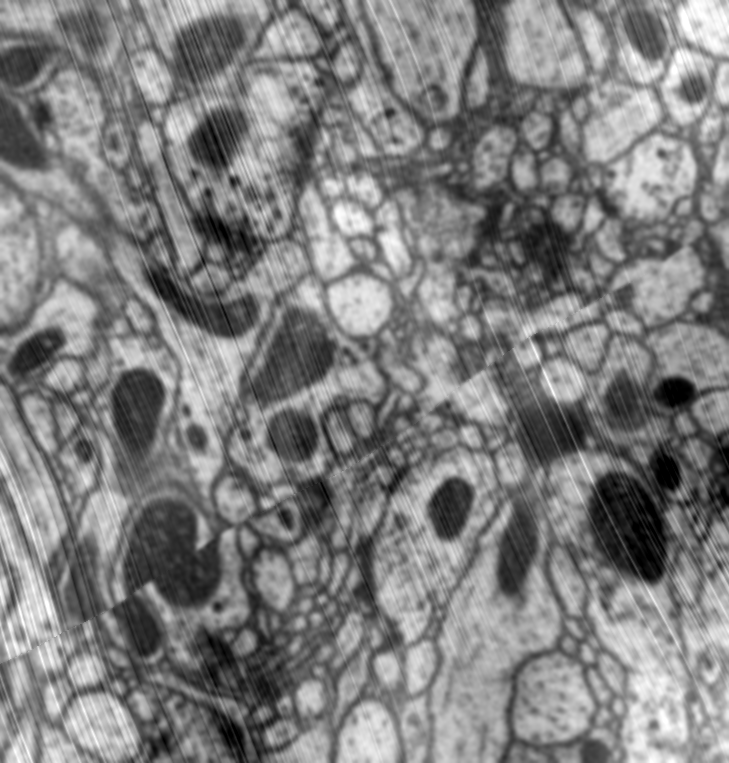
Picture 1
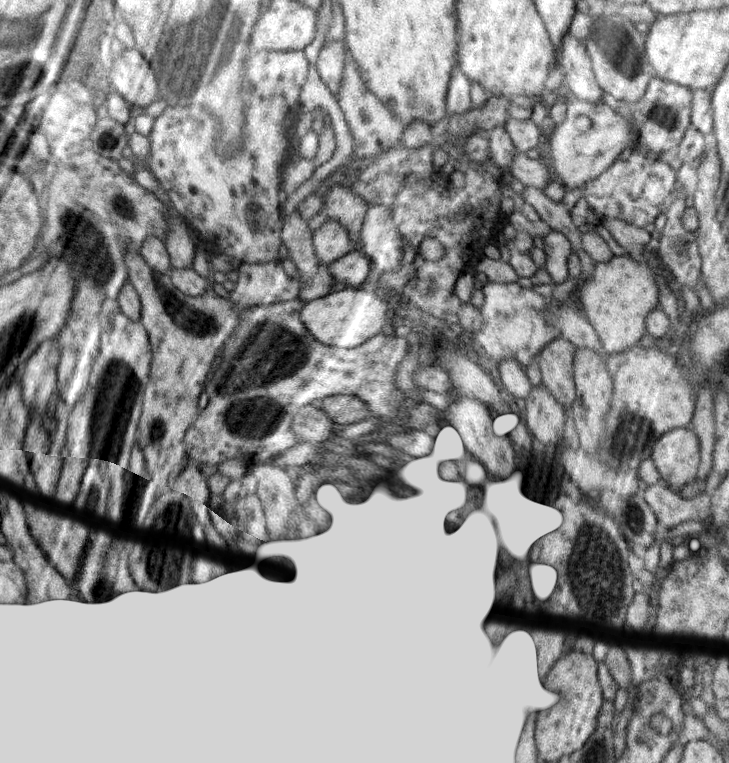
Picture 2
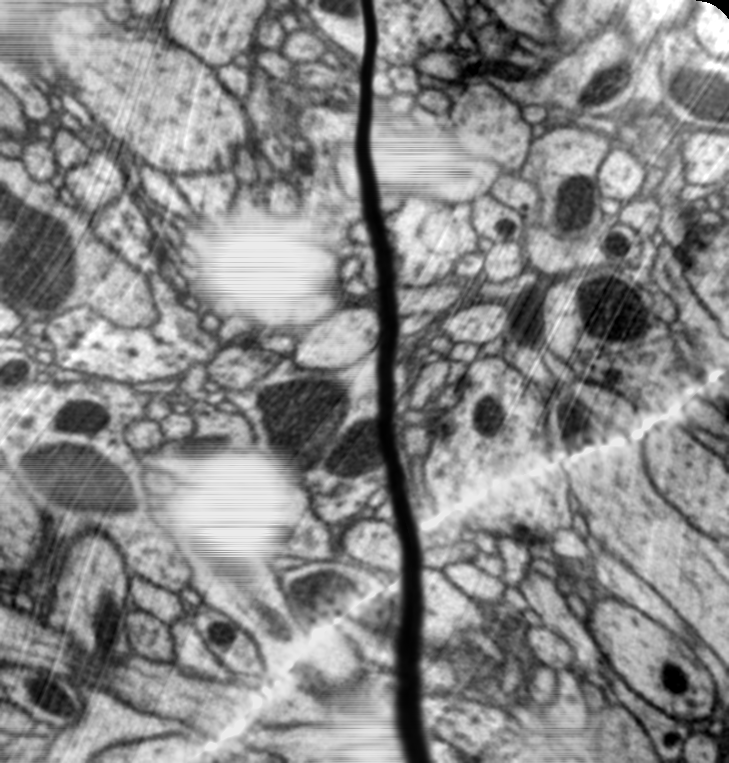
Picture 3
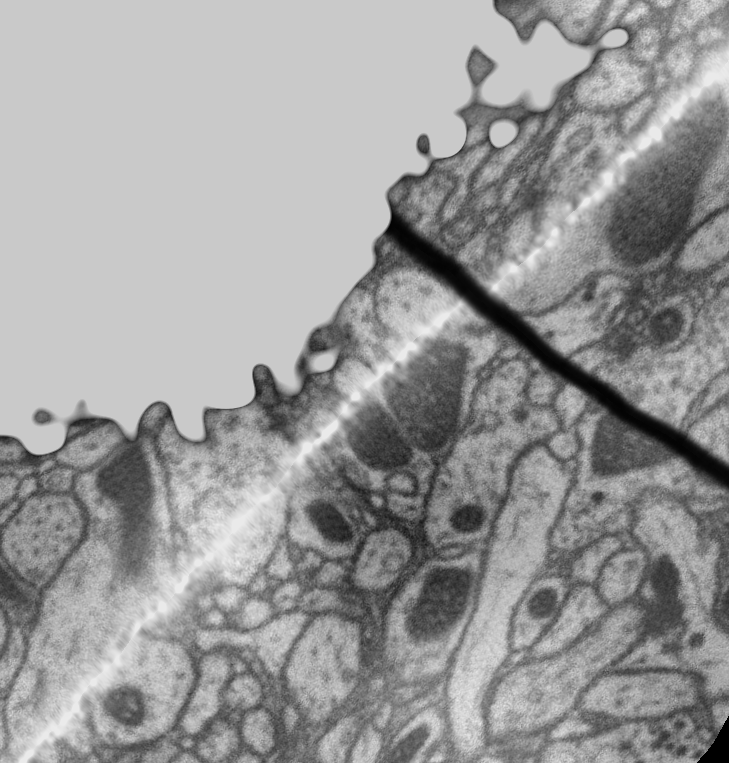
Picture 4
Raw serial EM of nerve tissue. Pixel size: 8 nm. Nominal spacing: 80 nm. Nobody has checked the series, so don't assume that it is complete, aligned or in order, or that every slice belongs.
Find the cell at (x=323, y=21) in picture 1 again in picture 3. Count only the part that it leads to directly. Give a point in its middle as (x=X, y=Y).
(x=71, y=151)

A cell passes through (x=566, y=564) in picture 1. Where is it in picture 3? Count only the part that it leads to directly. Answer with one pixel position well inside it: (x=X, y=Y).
(x=615, y=409)

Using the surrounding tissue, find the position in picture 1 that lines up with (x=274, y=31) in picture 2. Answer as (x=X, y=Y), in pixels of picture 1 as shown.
(x=288, y=35)

